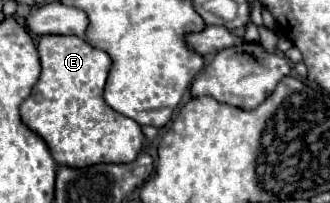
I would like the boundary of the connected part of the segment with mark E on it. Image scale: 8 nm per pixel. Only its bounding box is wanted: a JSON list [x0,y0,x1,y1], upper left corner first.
[21,35,143,169]

